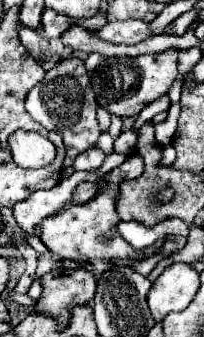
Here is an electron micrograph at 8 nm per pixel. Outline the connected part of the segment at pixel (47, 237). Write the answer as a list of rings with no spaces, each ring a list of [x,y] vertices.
[[[129,155],[127,161],[113,169],[111,173],[105,175],[105,191],[101,191],[101,195],[95,195],[89,203],[85,205],[69,205],[67,209],[45,217],[39,227],[41,227],[41,241],[45,243],[45,247],[65,259],[79,259],[79,261],[135,261],[135,259],[145,259],[151,257],[155,253],[161,251],[163,247],[163,239],[161,243],[153,243],[153,247],[147,249],[133,249],[129,247],[129,243],[125,243],[125,239],[121,239],[121,235],[117,235],[117,211],[115,211],[115,199],[119,195],[119,183],[123,183],[123,179],[137,179],[141,177],[143,171],[143,159],[141,155]]]

